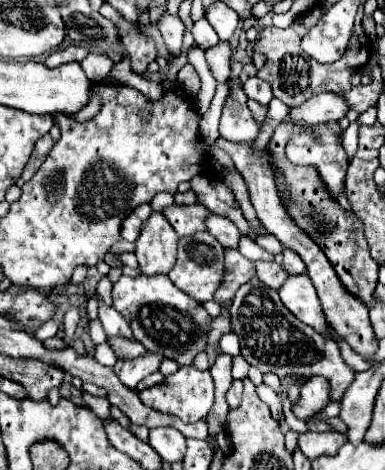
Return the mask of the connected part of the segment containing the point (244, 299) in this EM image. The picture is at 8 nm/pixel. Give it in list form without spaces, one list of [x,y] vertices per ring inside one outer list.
[[[253,277],[253,281],[241,285],[235,293],[231,305],[231,323],[241,341],[241,355],[247,363],[259,367],[261,373],[271,371],[279,377],[323,375],[329,377],[331,389],[347,389],[349,383],[345,377],[355,377],[355,369],[349,369],[349,365],[345,365],[337,343],[333,339],[325,339],[323,335],[315,333],[313,327],[293,317],[293,313],[289,313],[289,309],[285,309],[281,303],[277,291],[261,285],[259,277]]]

